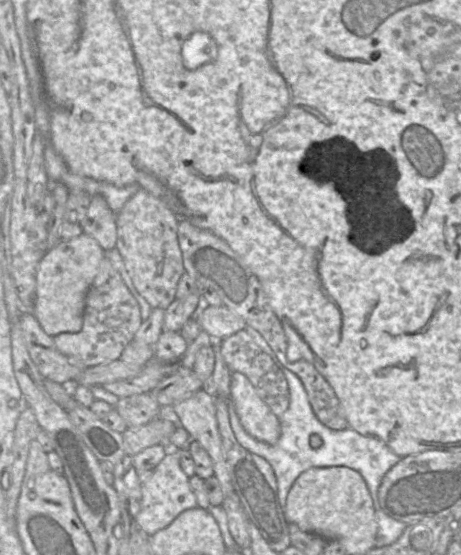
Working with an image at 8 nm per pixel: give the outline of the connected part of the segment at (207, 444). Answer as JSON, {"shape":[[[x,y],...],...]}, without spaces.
{"shape":[[[203,388],[175,403],[173,408],[191,440],[199,442],[211,457],[214,477],[219,480],[224,497],[239,500],[223,454],[216,417],[216,398]]]}

